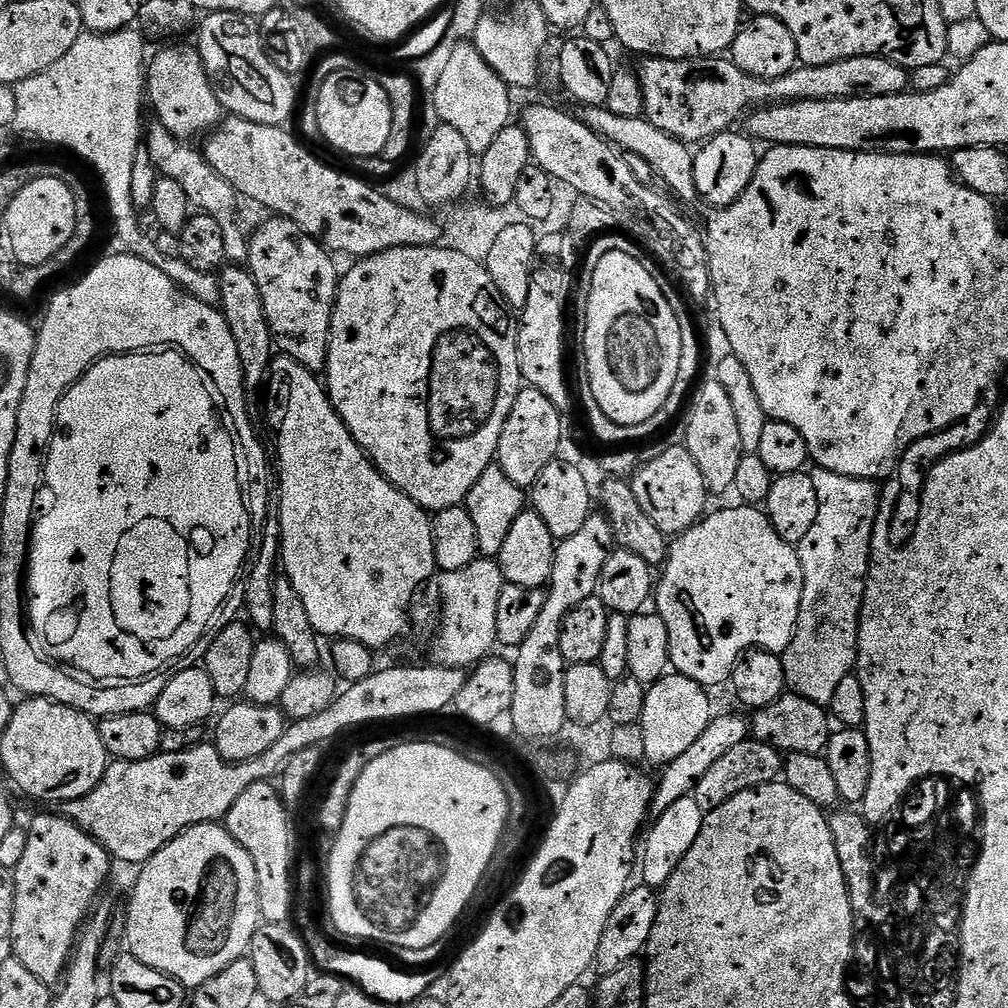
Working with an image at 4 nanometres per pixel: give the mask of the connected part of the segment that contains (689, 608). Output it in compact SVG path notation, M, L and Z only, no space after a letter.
M756 506L739 507L709 511L693 528L679 533L664 557L664 573L659 573L654 584L654 608L666 622L671 667L705 686L727 685L734 662L750 648L783 654L796 633L802 606L804 575L799 551L774 530L767 511Z

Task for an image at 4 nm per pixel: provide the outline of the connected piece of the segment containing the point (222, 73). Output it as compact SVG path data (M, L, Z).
M210 12L203 17L205 20L199 21L200 41L198 47L200 57L206 66L206 74L212 83L214 94L218 98L221 109L225 113L240 116L243 120L258 122L259 124L274 124L277 126L287 125L288 119L293 119L298 108L298 92L293 77L287 76L269 58L268 51L264 48L264 43L260 37L260 29L249 17L240 16L237 12Z

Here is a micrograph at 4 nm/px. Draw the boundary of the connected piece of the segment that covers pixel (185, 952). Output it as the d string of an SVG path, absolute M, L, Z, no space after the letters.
M215 823L199 824L186 829L181 836L174 838L166 847L158 850L158 854L154 854L147 860L139 872L140 877L137 878L136 885L132 888L132 897L128 900L128 921L124 924L124 936L128 939L127 951L134 958L138 958L138 962L146 962L146 966L154 966L154 970L164 972L167 976L173 976L175 980L184 985L185 989L195 990L210 978L214 978L214 974L226 970L230 962L241 959L251 949L256 929L262 923L258 902L258 874L254 870L254 862L250 862L250 854L242 850L242 846L229 834L227 827Z

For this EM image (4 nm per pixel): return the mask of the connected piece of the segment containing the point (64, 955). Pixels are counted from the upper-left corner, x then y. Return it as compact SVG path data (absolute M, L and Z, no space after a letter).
M44 812L33 818L26 831L26 850L14 870L16 901L11 955L34 978L52 986L63 977L78 933L93 911L96 895L103 890L114 864L99 842L62 815Z

